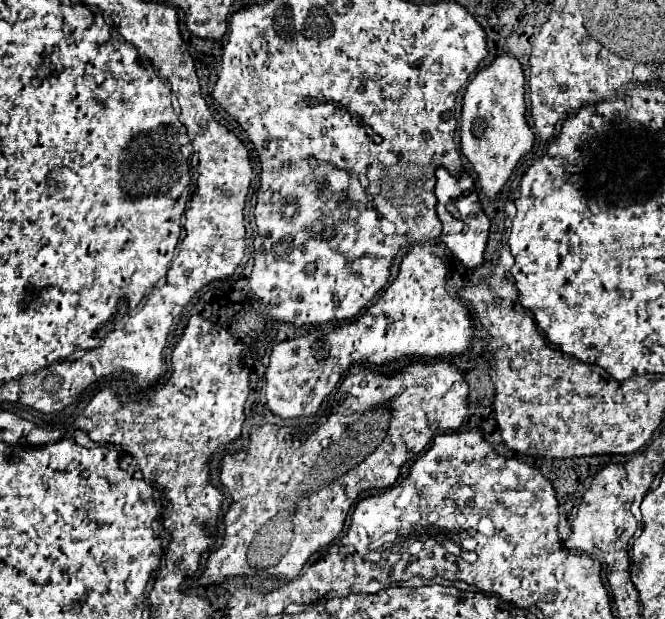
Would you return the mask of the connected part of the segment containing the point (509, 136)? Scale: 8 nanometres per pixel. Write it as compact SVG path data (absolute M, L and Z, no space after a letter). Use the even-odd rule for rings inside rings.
M500 55L490 67L484 67L468 83L462 105L460 149L480 177L478 183L488 199L498 199L510 179L516 163L532 149L534 133L526 123L524 75L512 55Z

